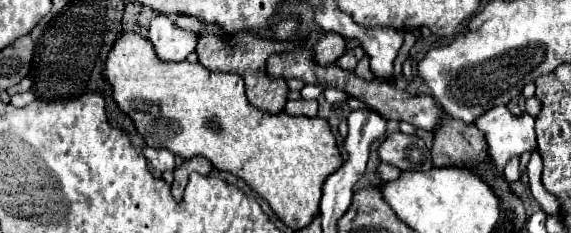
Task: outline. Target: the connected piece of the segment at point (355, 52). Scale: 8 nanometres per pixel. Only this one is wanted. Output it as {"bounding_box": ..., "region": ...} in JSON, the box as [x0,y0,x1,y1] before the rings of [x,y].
{"bounding_box":[336,47,364,71],"region":[[[356,47],[356,49],[346,51],[346,53],[336,61],[336,65],[338,65],[340,69],[354,71],[354,69],[356,69],[356,65],[358,65],[358,61],[360,61],[362,57],[364,57],[364,49],[362,49],[362,47]]]}

